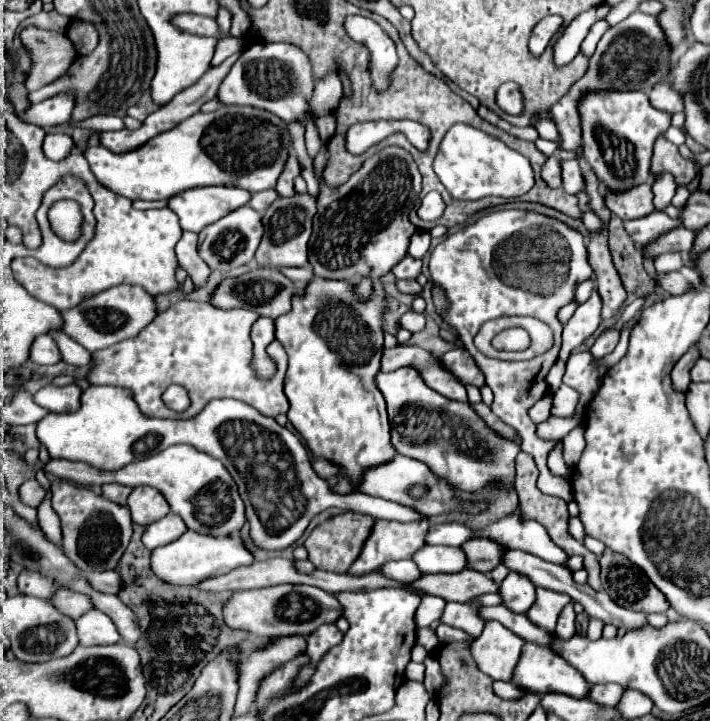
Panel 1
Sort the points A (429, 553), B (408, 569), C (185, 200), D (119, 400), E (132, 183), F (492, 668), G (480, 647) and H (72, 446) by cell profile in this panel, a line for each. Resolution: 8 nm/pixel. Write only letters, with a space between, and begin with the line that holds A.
A
B
C
D H
E
F G

